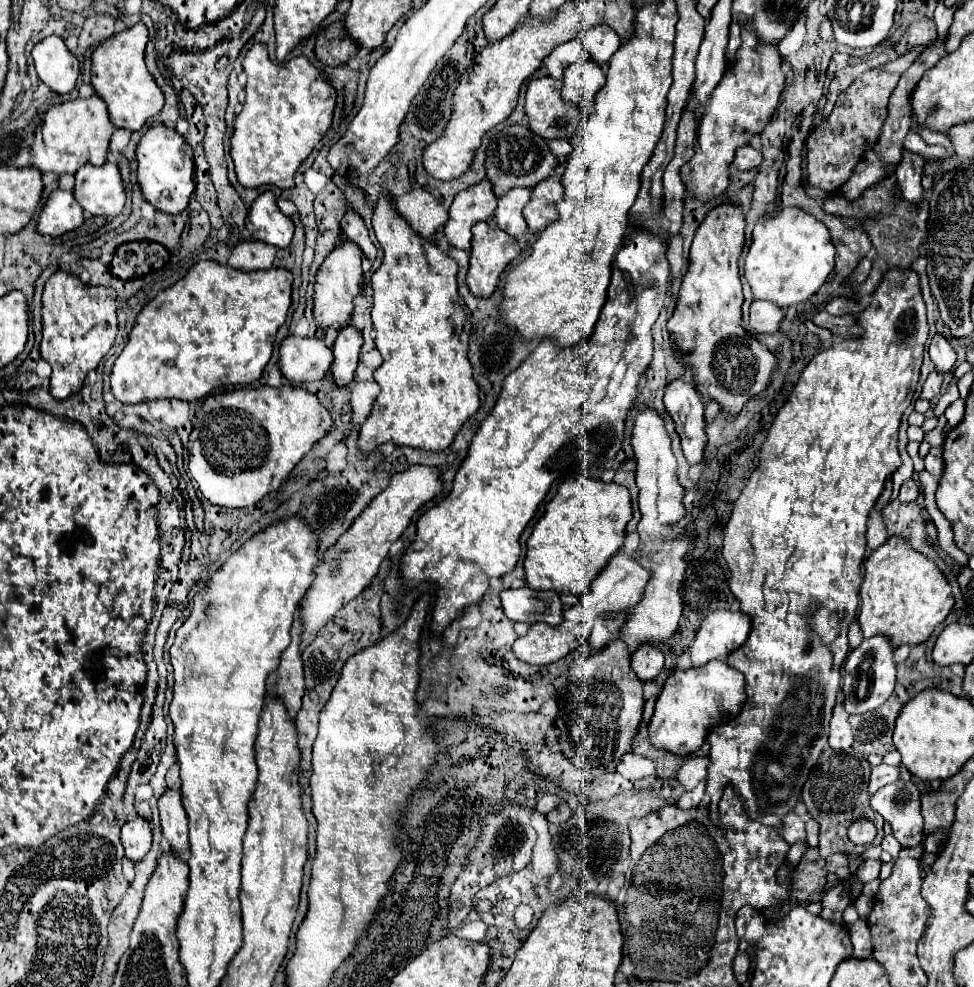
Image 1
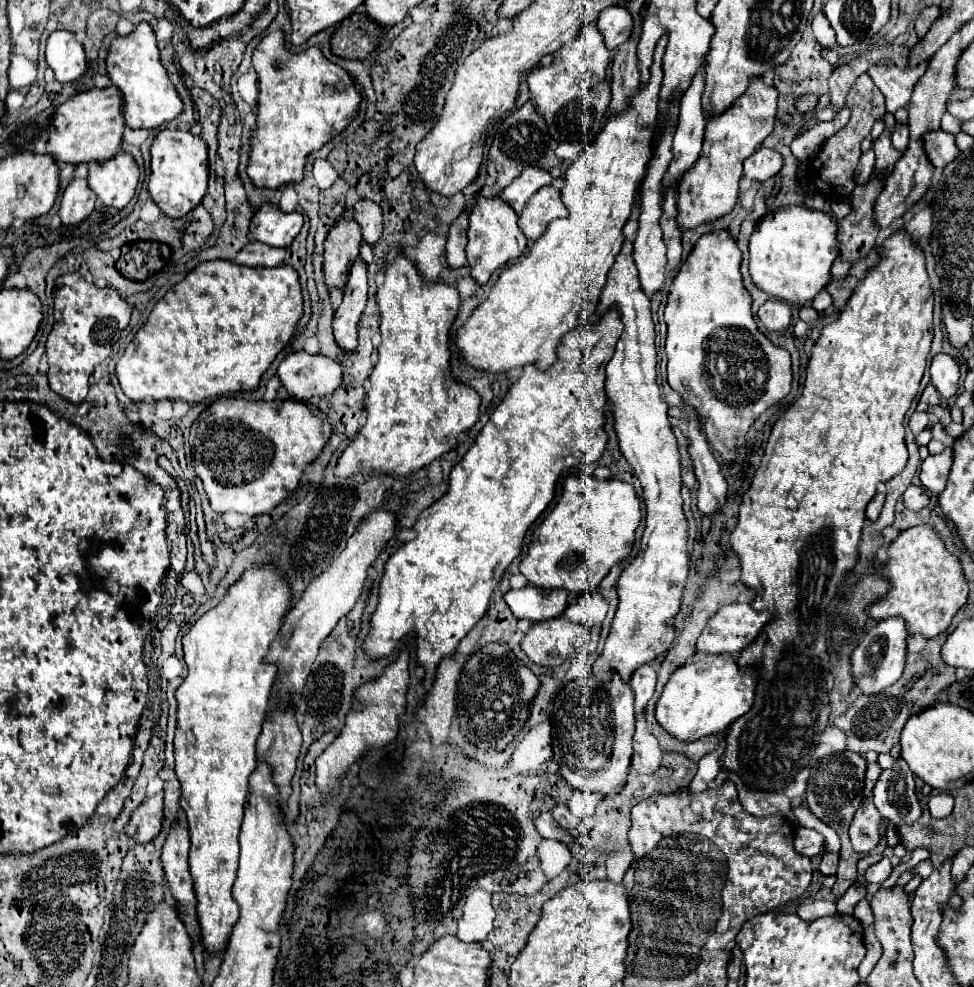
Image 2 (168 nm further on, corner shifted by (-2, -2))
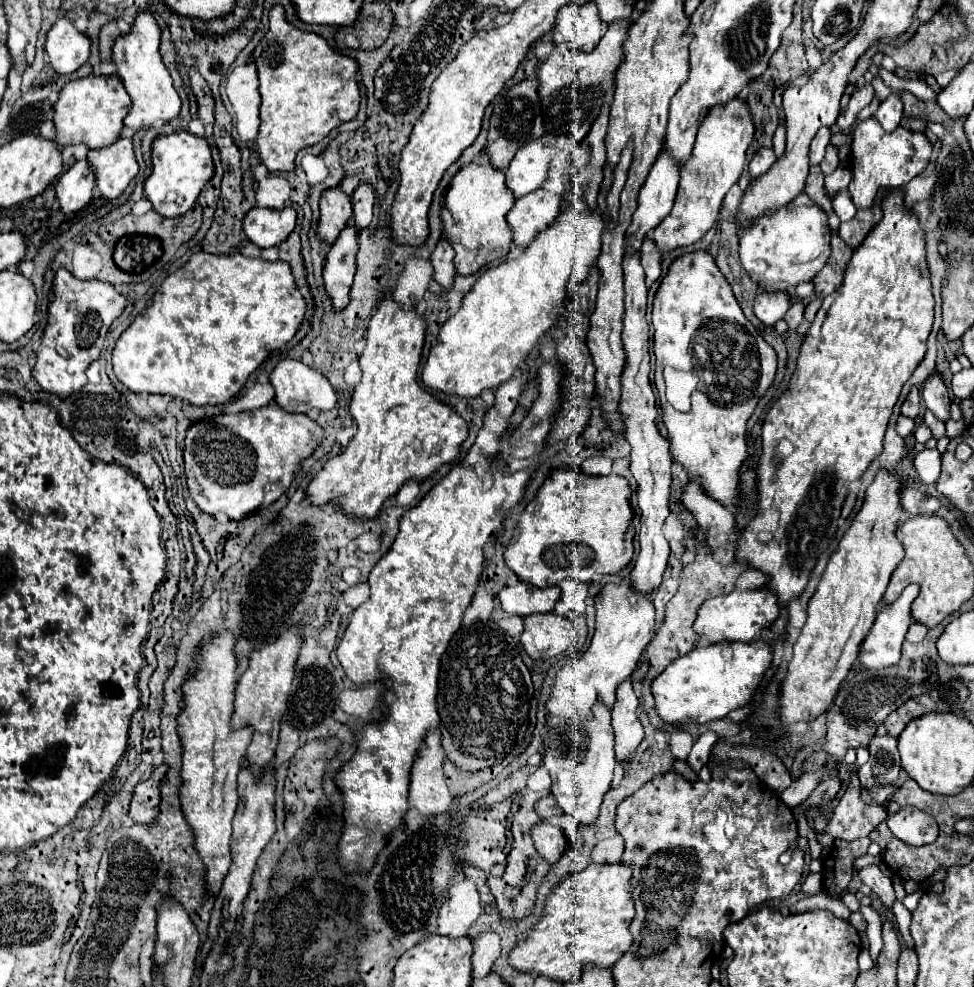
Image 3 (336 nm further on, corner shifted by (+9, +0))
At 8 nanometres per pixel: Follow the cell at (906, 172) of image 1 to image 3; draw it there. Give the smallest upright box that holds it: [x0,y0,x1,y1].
[876,96,902,132]

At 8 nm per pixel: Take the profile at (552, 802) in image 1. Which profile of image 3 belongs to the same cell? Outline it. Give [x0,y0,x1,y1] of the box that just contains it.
[530,820,566,864]

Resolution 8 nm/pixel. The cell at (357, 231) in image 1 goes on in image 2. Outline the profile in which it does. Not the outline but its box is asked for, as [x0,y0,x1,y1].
[353,198,383,246]

